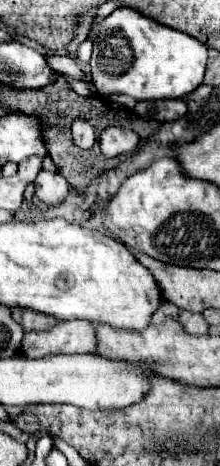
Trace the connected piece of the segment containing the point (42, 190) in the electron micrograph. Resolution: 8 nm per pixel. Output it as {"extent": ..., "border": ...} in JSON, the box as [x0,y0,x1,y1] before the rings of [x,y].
{"extent":[34,170,70,206],"border":[[[40,170],[40,174],[34,180],[34,186],[36,186],[38,200],[44,202],[46,206],[58,206],[58,204],[62,204],[62,200],[66,200],[66,196],[70,192],[70,184],[58,172]]]}

